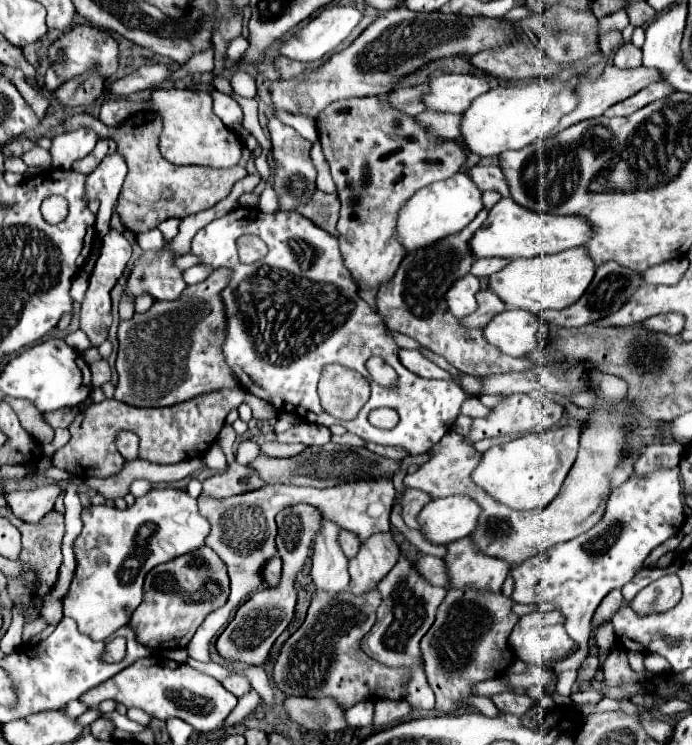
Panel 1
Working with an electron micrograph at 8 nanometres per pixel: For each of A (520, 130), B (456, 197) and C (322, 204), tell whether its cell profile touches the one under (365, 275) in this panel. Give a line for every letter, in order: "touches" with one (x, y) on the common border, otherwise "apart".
A: touches (462, 146)
B: touches (406, 201)
C: touches (338, 214)

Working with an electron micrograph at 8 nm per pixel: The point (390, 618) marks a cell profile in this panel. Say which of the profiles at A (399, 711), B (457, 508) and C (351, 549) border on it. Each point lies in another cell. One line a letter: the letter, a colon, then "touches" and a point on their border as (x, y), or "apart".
A: touches (408, 704)
B: apart
C: apart

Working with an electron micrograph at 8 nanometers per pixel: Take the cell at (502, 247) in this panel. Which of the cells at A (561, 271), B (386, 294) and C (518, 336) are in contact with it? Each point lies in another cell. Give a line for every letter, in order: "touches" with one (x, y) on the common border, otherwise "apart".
A: touches (545, 254)
B: touches (472, 235)
C: apart

